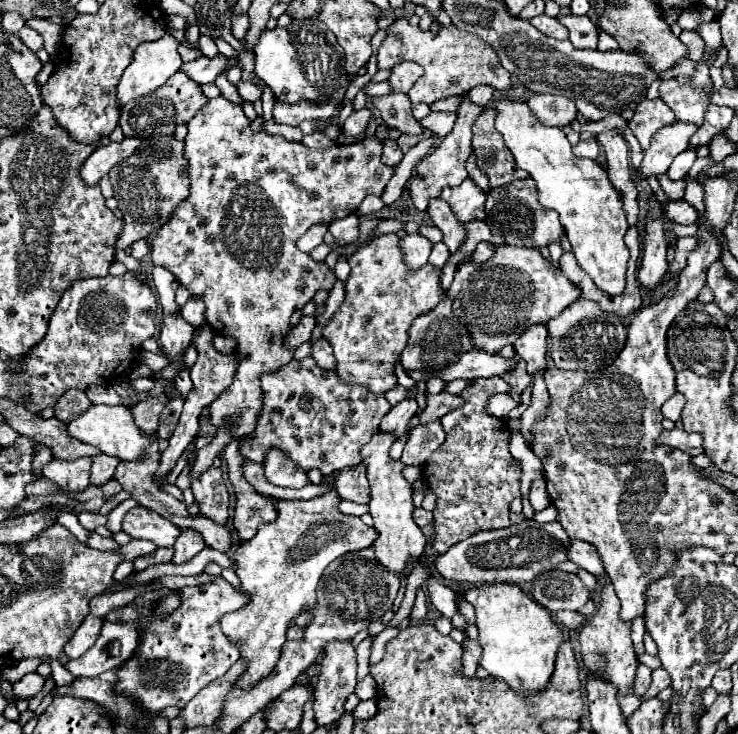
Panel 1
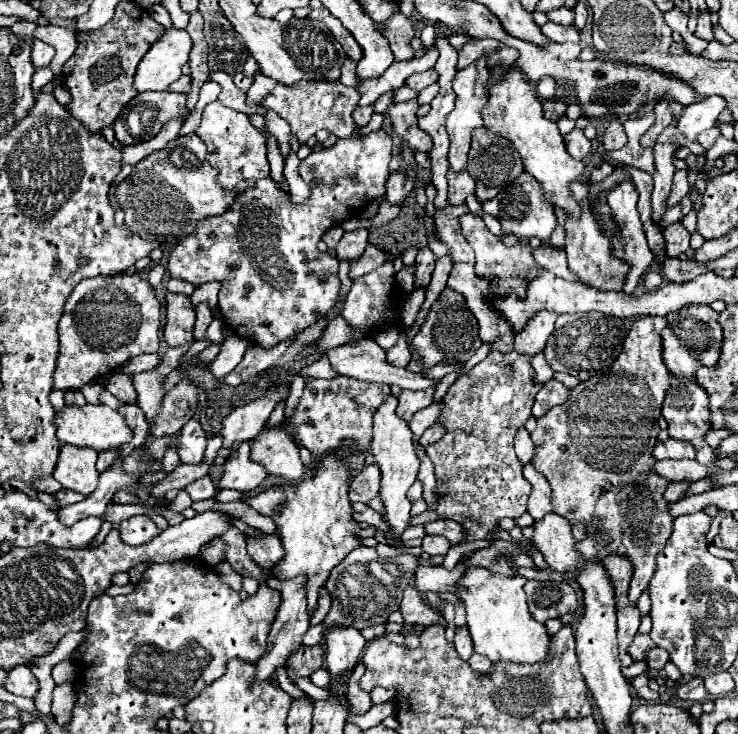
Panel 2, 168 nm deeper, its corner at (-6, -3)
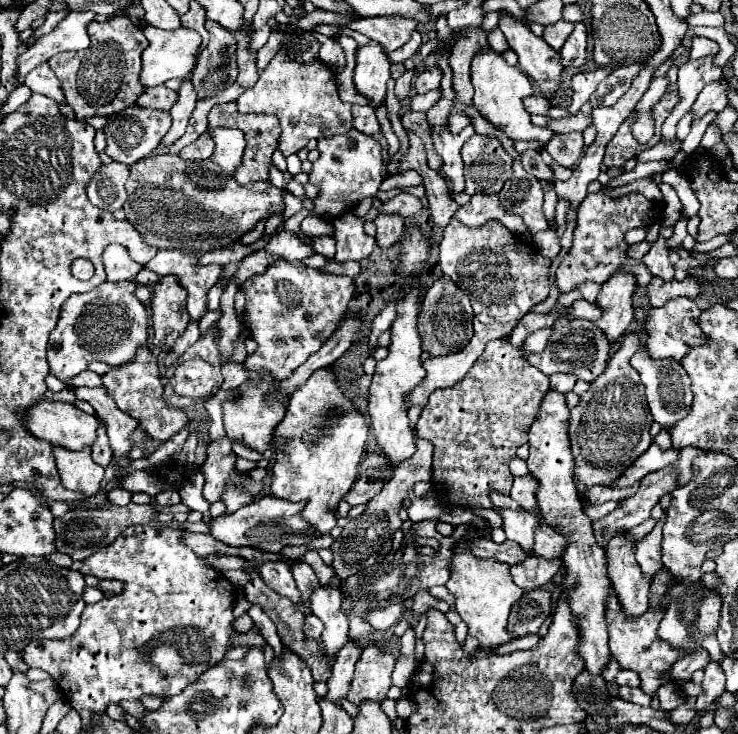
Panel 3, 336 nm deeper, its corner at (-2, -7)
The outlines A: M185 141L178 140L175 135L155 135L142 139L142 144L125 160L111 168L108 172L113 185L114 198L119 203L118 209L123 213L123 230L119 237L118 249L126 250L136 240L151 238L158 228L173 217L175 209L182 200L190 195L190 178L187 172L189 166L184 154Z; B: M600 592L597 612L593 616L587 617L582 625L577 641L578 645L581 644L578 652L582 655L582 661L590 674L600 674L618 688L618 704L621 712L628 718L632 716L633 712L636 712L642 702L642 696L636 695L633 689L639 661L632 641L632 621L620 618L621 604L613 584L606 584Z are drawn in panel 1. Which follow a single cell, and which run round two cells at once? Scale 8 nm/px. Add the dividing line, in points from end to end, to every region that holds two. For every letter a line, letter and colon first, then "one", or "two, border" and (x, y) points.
A: one
B: one

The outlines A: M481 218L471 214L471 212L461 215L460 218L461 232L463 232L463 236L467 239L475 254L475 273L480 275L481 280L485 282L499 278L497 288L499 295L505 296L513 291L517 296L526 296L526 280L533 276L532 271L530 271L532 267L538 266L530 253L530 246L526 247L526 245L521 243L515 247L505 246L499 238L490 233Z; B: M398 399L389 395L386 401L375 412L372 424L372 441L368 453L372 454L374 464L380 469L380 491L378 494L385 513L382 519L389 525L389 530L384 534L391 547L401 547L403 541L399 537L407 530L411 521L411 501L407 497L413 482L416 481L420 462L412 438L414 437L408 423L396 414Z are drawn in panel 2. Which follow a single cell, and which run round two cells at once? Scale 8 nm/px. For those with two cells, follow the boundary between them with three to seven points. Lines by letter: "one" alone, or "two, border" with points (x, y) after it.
A: one
B: one

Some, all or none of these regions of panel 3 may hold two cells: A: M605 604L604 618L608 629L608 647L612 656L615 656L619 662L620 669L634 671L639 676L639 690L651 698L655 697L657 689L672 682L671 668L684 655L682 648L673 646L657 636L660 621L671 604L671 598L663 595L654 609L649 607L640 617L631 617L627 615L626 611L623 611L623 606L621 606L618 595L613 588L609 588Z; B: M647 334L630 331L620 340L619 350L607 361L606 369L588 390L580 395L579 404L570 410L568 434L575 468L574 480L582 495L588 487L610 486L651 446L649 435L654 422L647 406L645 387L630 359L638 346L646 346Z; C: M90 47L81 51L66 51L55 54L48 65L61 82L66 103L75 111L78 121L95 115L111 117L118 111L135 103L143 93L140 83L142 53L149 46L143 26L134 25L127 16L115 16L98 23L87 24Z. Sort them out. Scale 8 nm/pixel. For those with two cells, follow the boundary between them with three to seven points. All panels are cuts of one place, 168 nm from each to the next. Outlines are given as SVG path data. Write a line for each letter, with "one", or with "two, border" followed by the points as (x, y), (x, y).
A: one
B: one
C: one

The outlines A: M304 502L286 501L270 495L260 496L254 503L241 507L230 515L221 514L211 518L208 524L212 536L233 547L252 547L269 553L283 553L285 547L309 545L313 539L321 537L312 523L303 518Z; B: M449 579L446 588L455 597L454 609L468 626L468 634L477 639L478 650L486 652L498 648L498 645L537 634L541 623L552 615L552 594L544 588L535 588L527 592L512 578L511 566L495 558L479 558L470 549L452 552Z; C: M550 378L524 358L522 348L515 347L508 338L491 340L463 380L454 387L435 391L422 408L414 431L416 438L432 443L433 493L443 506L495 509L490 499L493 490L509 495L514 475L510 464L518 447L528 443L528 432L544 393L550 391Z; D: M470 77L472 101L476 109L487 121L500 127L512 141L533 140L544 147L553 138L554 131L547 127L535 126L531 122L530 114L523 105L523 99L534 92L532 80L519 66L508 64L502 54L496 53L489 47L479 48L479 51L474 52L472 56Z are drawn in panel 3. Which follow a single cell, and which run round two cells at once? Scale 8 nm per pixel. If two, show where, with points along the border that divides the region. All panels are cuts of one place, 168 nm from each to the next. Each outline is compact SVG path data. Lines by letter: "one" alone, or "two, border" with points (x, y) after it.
A: one
B: two, border (524, 592), (510, 608), (507, 617), (505, 629), (513, 638)
C: one
D: one

